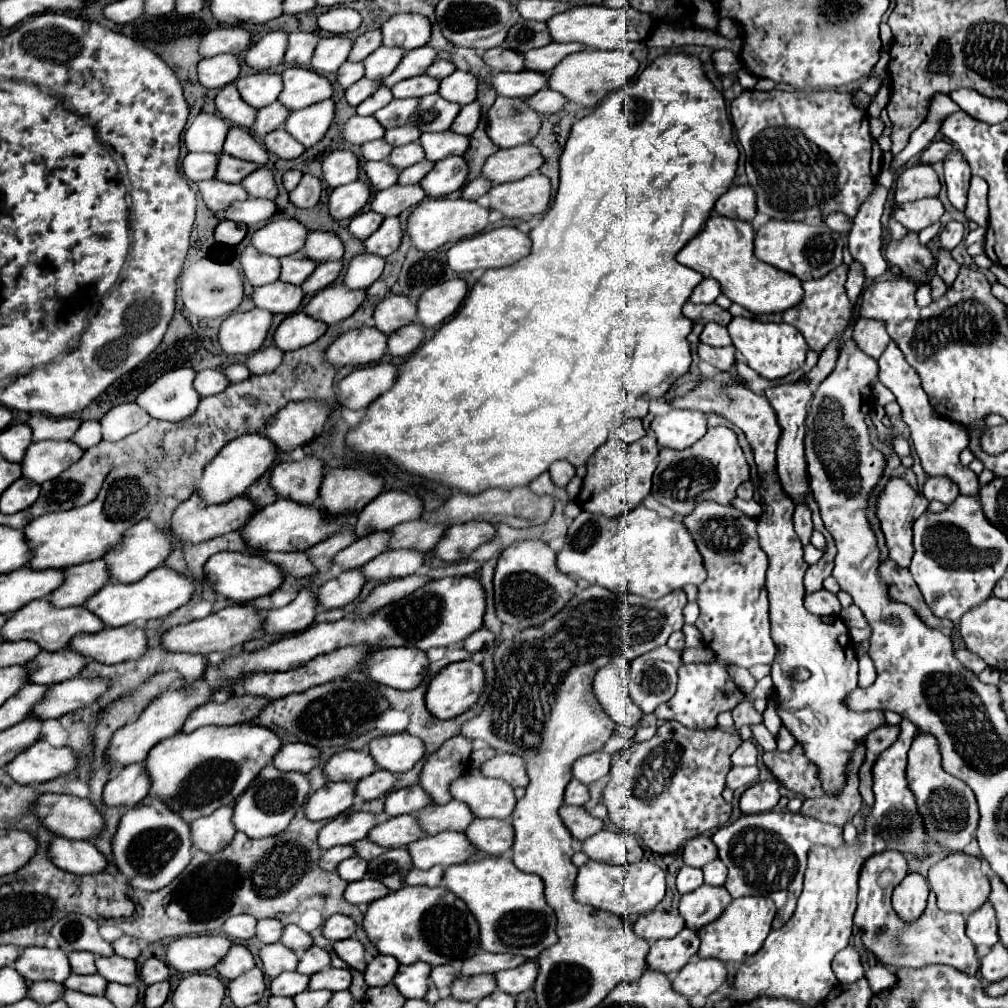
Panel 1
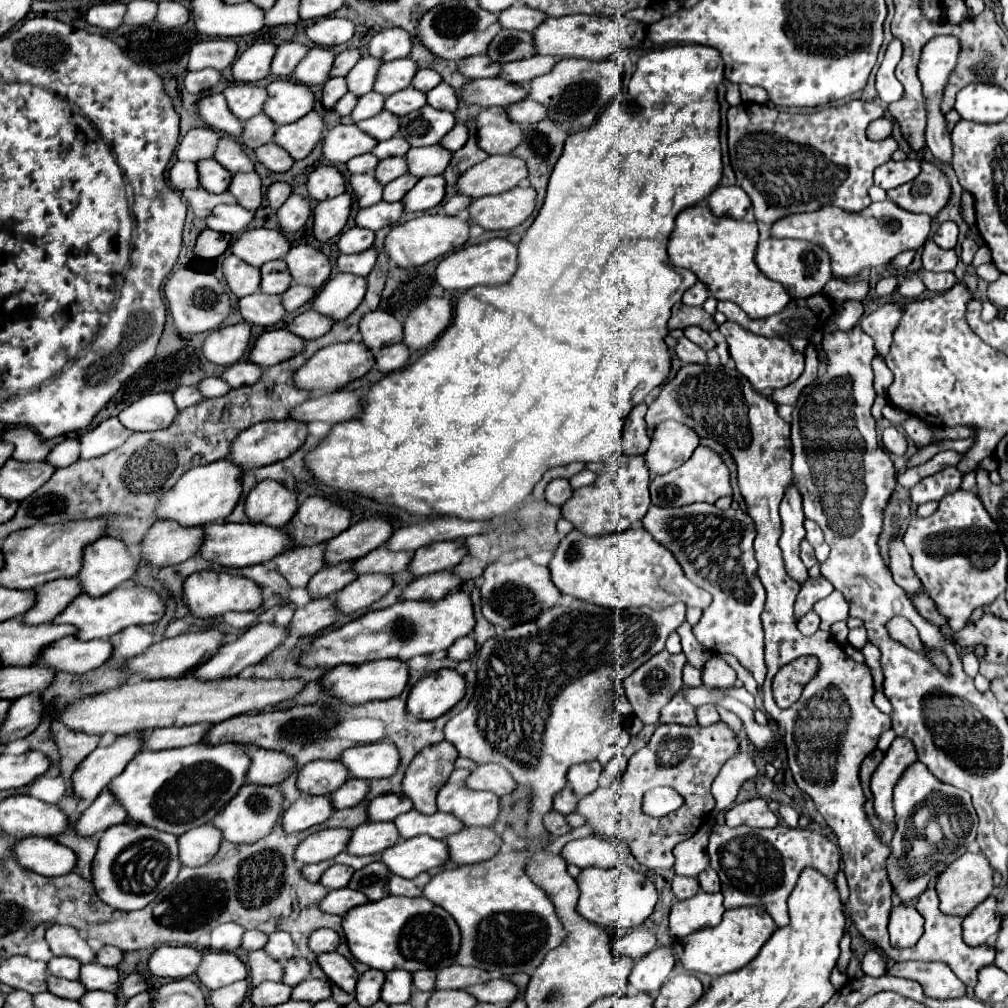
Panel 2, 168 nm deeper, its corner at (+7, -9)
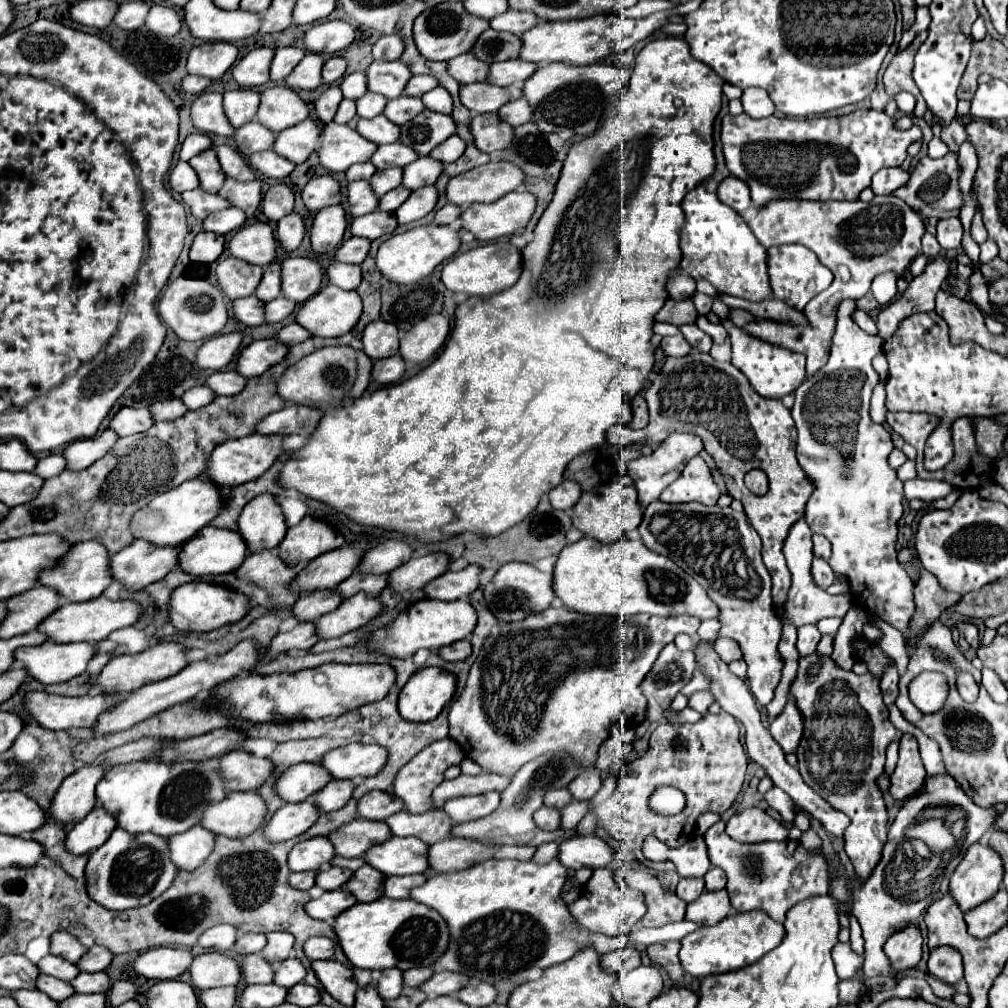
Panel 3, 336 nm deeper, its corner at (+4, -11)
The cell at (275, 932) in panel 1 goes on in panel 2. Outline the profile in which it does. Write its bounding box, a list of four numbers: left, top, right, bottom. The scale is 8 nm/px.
[242,931,268,951]

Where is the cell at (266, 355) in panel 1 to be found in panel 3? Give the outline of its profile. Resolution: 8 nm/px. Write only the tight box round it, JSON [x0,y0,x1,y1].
[207,371,247,395]

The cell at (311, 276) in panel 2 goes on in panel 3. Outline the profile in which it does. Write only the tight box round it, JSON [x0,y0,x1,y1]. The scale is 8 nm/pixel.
[281,257,323,303]

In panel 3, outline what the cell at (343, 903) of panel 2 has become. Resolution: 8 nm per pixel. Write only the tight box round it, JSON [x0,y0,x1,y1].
[305,889,357,921]

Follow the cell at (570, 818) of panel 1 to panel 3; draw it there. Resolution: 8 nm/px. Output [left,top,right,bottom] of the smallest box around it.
[533,807,561,831]

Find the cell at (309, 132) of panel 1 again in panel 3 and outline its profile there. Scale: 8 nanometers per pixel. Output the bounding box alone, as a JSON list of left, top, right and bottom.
[273,117,319,165]

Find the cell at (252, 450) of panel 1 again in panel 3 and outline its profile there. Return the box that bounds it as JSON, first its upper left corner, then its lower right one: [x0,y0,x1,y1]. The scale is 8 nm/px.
[131,477,223,545]

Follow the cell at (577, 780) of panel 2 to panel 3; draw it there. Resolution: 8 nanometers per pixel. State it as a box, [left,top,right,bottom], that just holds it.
[569,767,601,801]

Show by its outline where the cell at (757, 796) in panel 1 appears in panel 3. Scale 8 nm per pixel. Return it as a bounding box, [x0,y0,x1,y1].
[727,807,789,843]

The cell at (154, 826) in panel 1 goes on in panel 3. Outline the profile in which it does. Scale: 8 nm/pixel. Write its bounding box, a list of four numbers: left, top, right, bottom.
[85,827,177,911]

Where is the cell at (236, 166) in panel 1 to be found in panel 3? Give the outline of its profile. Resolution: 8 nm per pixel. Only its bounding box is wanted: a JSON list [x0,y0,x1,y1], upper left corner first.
[189,151,225,193]

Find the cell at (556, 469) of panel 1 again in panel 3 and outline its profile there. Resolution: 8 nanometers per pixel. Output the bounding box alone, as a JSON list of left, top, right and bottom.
[549,481,581,511]

